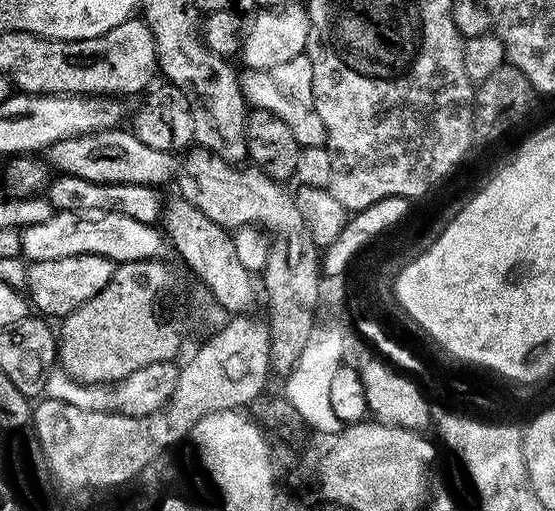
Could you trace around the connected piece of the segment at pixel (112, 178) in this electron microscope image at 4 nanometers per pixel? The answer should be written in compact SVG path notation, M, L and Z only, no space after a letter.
M119 126L101 132L85 133L83 136L64 138L48 149L48 163L55 173L84 178L101 184L149 184L163 186L175 179L180 160L173 152L152 150L144 146L133 131Z

